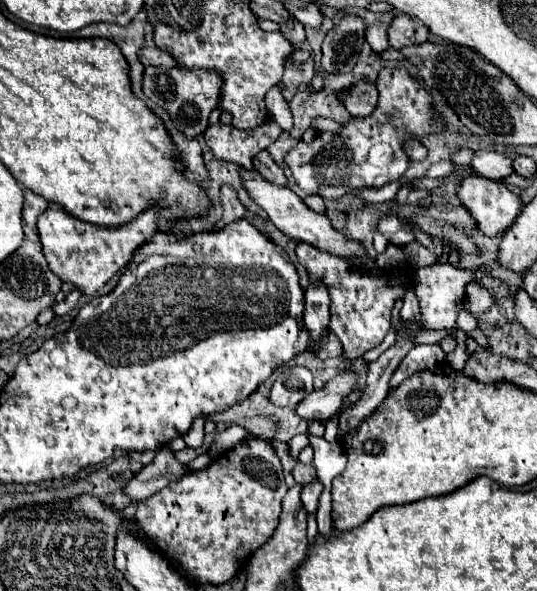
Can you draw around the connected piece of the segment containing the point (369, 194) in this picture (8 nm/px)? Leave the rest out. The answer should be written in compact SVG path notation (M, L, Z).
M393 181L391 185L385 185L381 189L357 189L355 197L363 199L367 203L387 203L387 201L395 199L399 187L401 187L401 183L399 181Z

